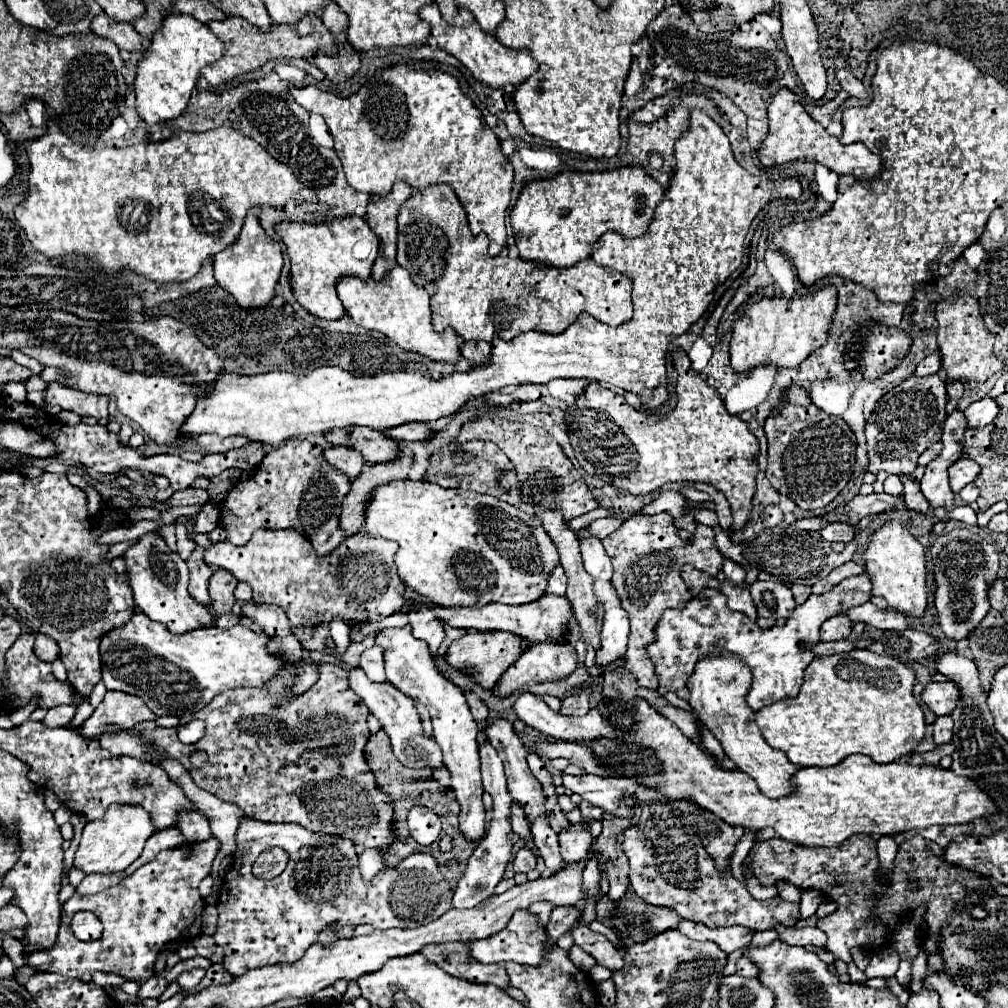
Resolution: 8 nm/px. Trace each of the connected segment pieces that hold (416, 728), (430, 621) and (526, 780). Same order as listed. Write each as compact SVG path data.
M354 667L352 671L348 671L348 681L350 681L352 691L356 695L360 695L360 699L366 703L370 713L374 713L378 717L380 725L388 731L394 755L398 757L398 761L402 765L406 765L406 767L432 767L432 769L442 767L440 747L436 747L436 741L432 737L422 735L420 717L416 713L414 701L408 695L404 695L400 689L396 689L388 681L382 681L382 683L370 681L360 667Z
M416 607L408 613L408 617L410 617L414 637L426 641L430 647L430 653L436 655L440 643L444 641L442 623L432 615L432 611L428 611L428 607Z
M492 719L492 721L488 721L488 723L484 725L484 735L486 735L486 739L496 747L500 759L504 761L504 769L506 769L506 777L508 777L508 791L510 791L512 799L516 799L516 801L524 807L526 819L528 819L530 823L534 823L536 817L546 817L546 819L550 819L552 813L546 811L544 789L542 789L540 781L530 773L530 769L528 769L528 765L526 765L526 755L528 755L528 751L526 751L526 747L524 747L522 739L512 731L510 721L506 721L506 719Z

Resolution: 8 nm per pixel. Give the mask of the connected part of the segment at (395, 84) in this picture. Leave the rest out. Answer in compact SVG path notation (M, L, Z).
M396 65L382 73L376 73L362 89L346 99L336 97L334 93L322 91L318 87L290 89L298 105L308 113L318 113L326 119L328 131L334 137L336 153L342 161L346 181L362 193L372 195L374 199L386 197L396 181L408 183L414 191L424 191L426 187L448 183L458 195L468 223L474 235L486 233L490 239L490 255L496 257L506 247L506 209L510 205L514 169L510 161L500 151L500 141L494 131L486 125L482 113L476 105L460 91L458 81L442 71L414 71L406 65Z

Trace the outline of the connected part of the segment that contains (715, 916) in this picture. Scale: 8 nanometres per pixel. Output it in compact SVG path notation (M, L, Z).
M562 775L564 787L568 793L582 795L588 803L594 807L600 807L604 813L610 813L614 817L628 817L630 827L624 831L624 853L630 863L630 885L636 891L640 899L644 899L650 905L664 905L672 907L680 917L704 923L708 927L730 927L730 925L744 925L752 927L754 931L770 929L776 923L782 923L786 927L794 925L800 919L800 911L796 903L786 903L782 899L772 901L756 901L748 889L746 883L740 883L728 875L720 875L712 863L712 857L704 851L700 839L696 839L694 829L688 825L684 815L680 815L680 809L674 801L670 801L664 795L658 795L656 791L648 787L640 787L638 783L628 783L628 779L616 779L616 777L598 777L598 775Z

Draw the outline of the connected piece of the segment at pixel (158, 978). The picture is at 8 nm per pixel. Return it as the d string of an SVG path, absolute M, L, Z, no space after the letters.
M152 975L146 983L140 985L138 995L140 995L140 997L154 997L154 999L158 999L166 987L168 987L166 977L162 977L162 975Z

